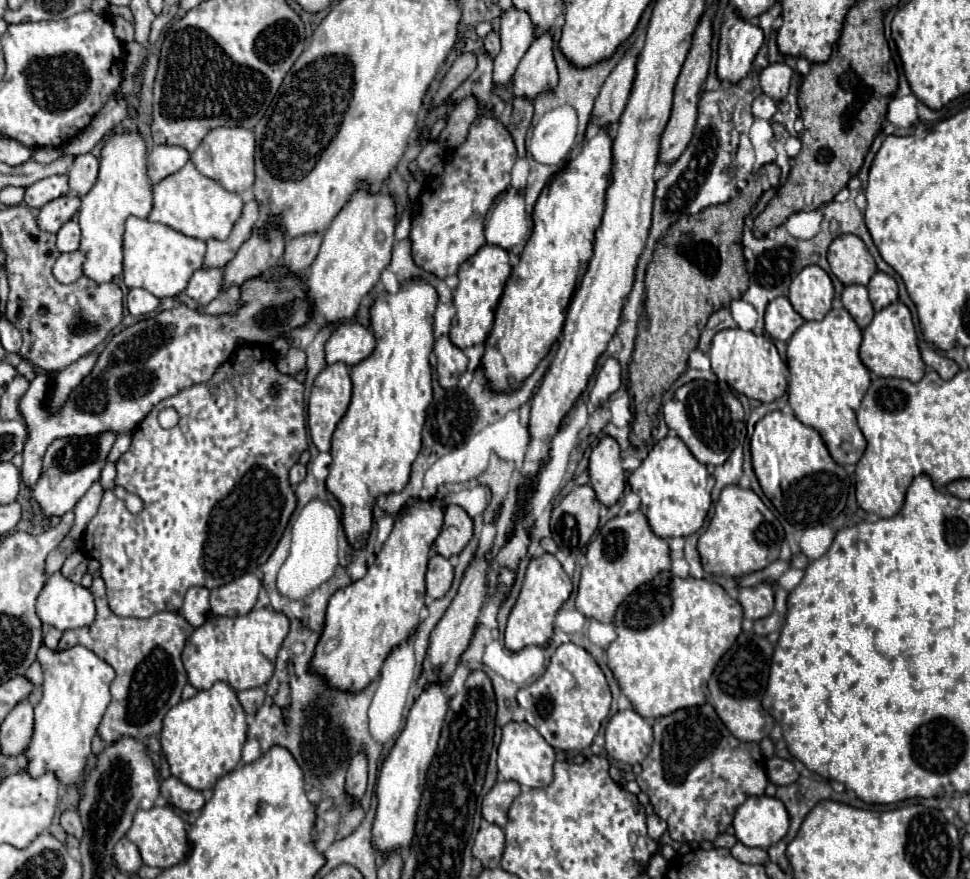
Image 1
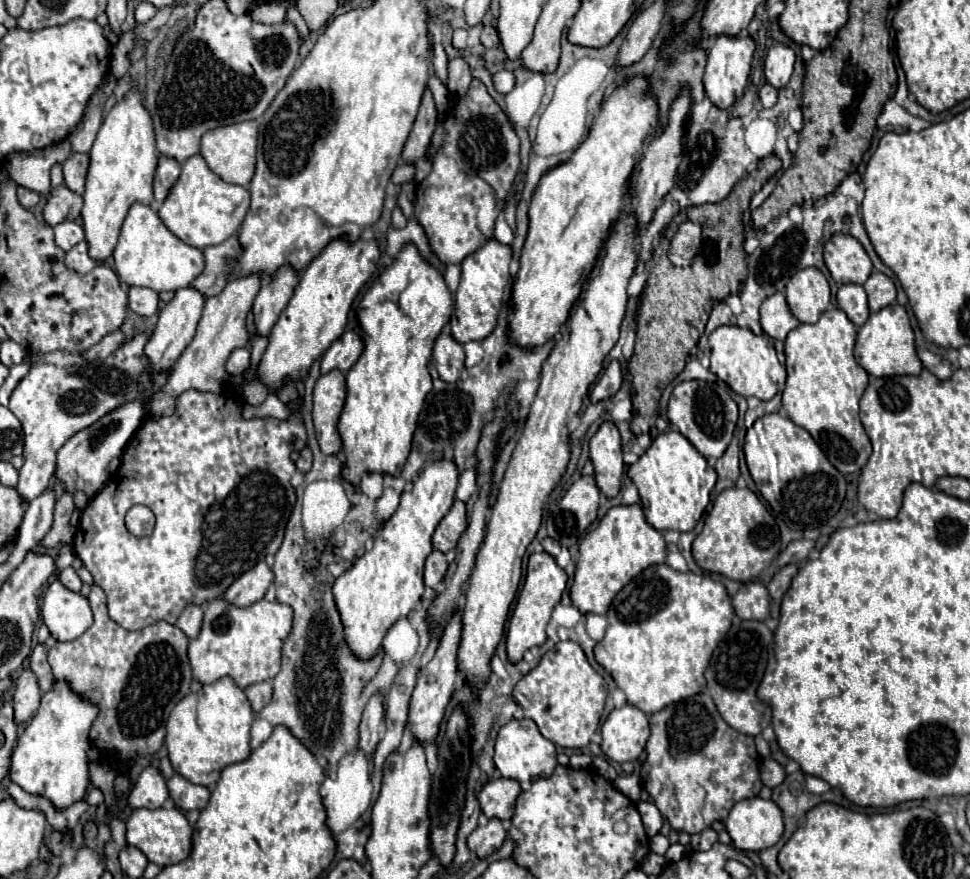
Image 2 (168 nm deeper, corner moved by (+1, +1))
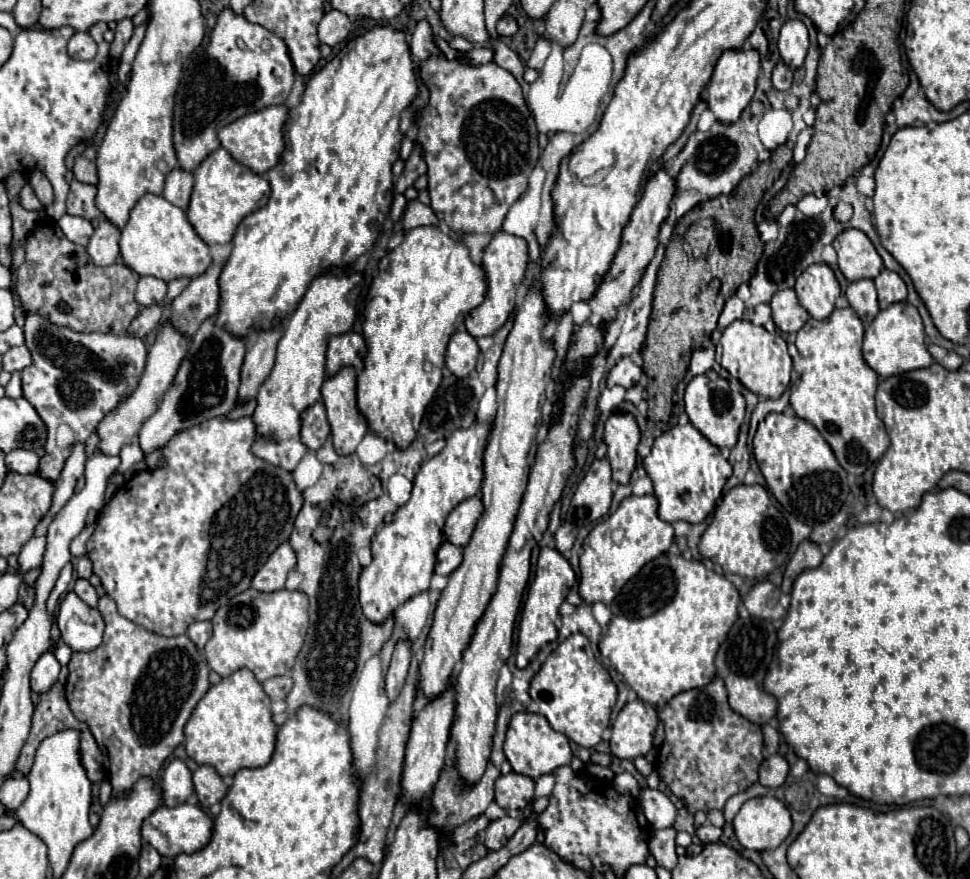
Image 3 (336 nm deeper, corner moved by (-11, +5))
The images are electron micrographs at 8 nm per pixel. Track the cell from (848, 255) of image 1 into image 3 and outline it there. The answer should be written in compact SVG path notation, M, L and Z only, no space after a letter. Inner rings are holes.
M845 229L833 241L833 247L839 257L839 269L847 281L875 279L881 269L881 257L877 255L869 237L859 229Z

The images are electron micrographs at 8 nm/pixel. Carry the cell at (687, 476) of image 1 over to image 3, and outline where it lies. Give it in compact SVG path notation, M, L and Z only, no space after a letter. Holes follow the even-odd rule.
M691 423L675 425L673 429L657 437L651 453L643 459L643 467L655 487L659 517L667 523L701 523L715 509L723 485L733 473L731 463L721 455L721 451L713 443L709 443Z

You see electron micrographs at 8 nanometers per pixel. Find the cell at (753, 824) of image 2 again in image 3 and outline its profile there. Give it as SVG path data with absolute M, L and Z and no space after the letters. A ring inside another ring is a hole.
M773 795L755 797L743 803L733 819L737 841L745 849L769 851L779 847L791 831L791 815L785 803Z

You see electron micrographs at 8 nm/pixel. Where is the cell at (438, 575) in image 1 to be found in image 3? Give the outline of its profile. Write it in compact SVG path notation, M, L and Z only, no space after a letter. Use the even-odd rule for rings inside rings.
M445 541L439 547L439 551L437 551L435 573L439 573L439 575L451 575L459 565L461 565L461 549L455 547L453 543Z

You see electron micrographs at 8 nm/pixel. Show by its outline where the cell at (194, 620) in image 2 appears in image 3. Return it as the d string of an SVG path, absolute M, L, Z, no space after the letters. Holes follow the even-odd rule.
M211 621L191 623L189 629L187 629L187 635L189 635L189 639L195 643L195 647L197 647L199 651L203 651L205 643L207 643L209 637L211 637Z

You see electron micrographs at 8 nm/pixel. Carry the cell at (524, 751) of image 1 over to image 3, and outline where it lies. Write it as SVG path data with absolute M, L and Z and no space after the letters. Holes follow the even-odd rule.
M515 713L511 717L503 751L505 751L513 771L527 775L531 779L537 779L539 775L545 775L545 773L553 773L557 767L569 765L573 759L569 739L563 733L553 731L549 727L547 719L537 713Z

